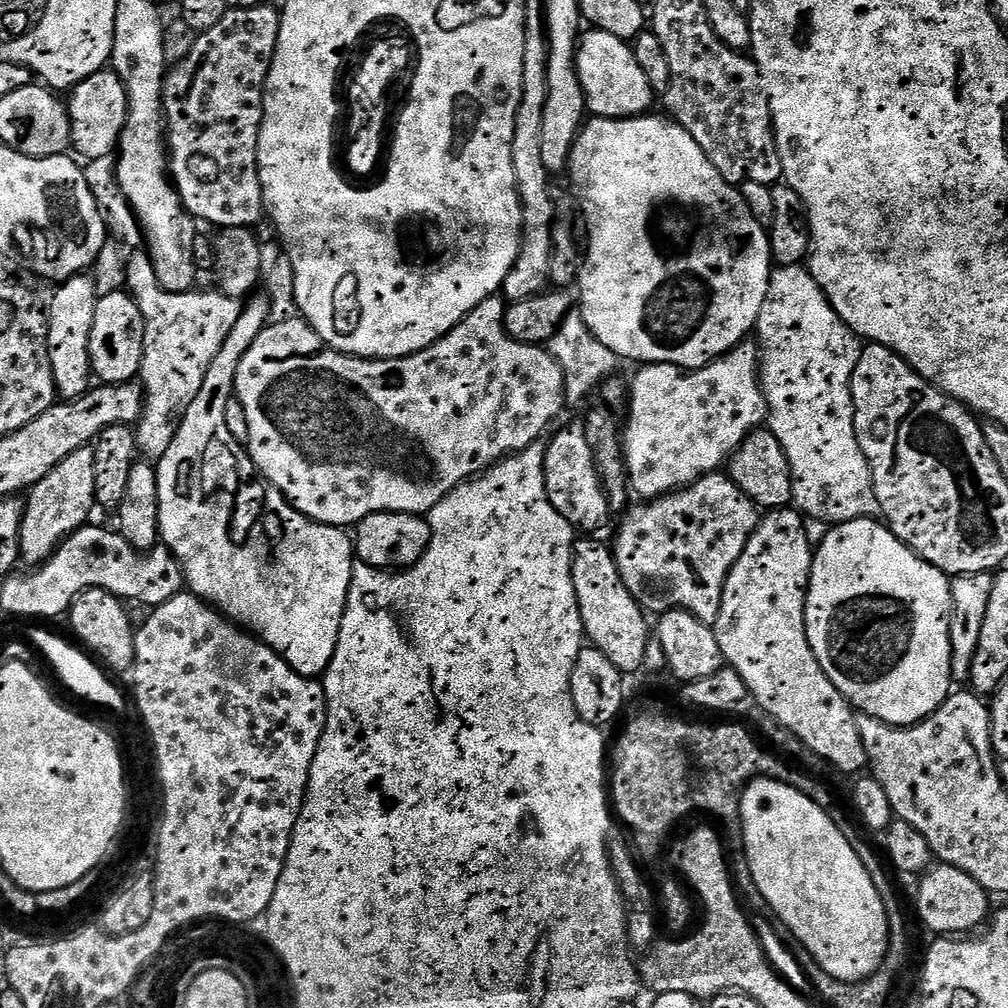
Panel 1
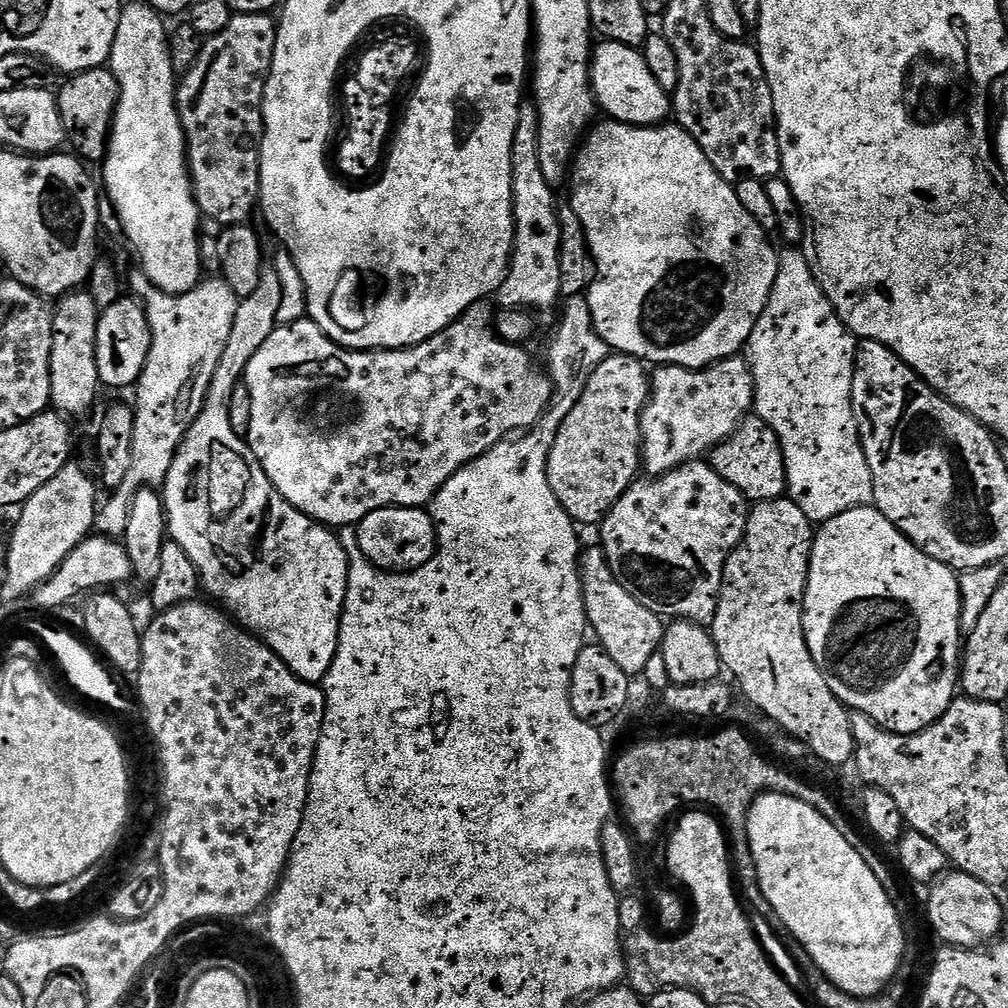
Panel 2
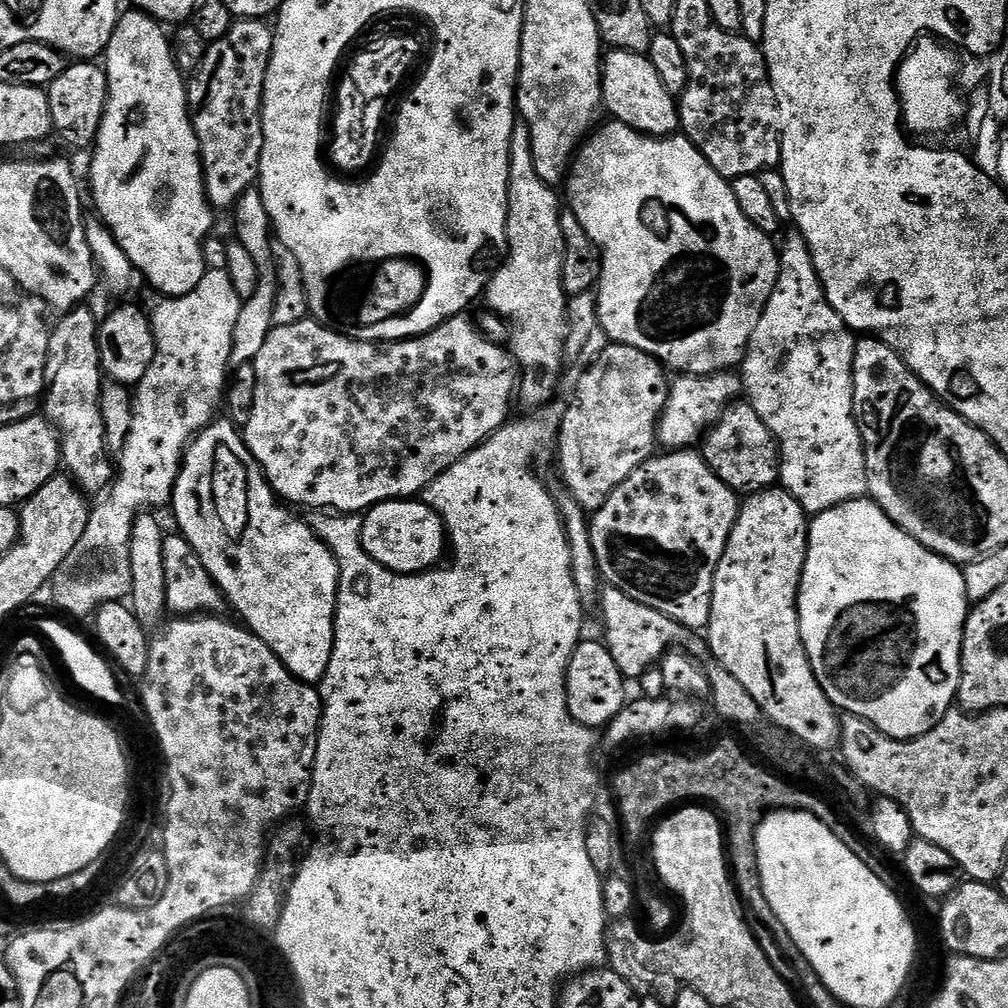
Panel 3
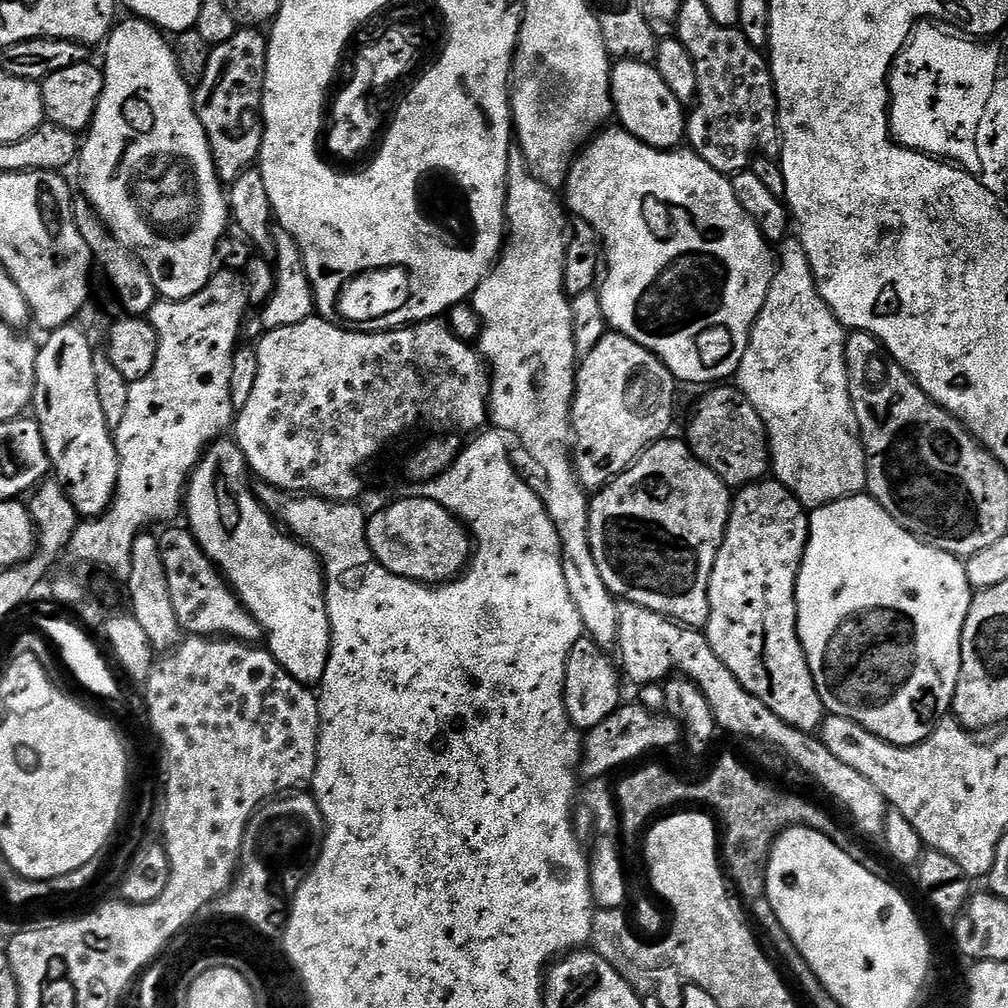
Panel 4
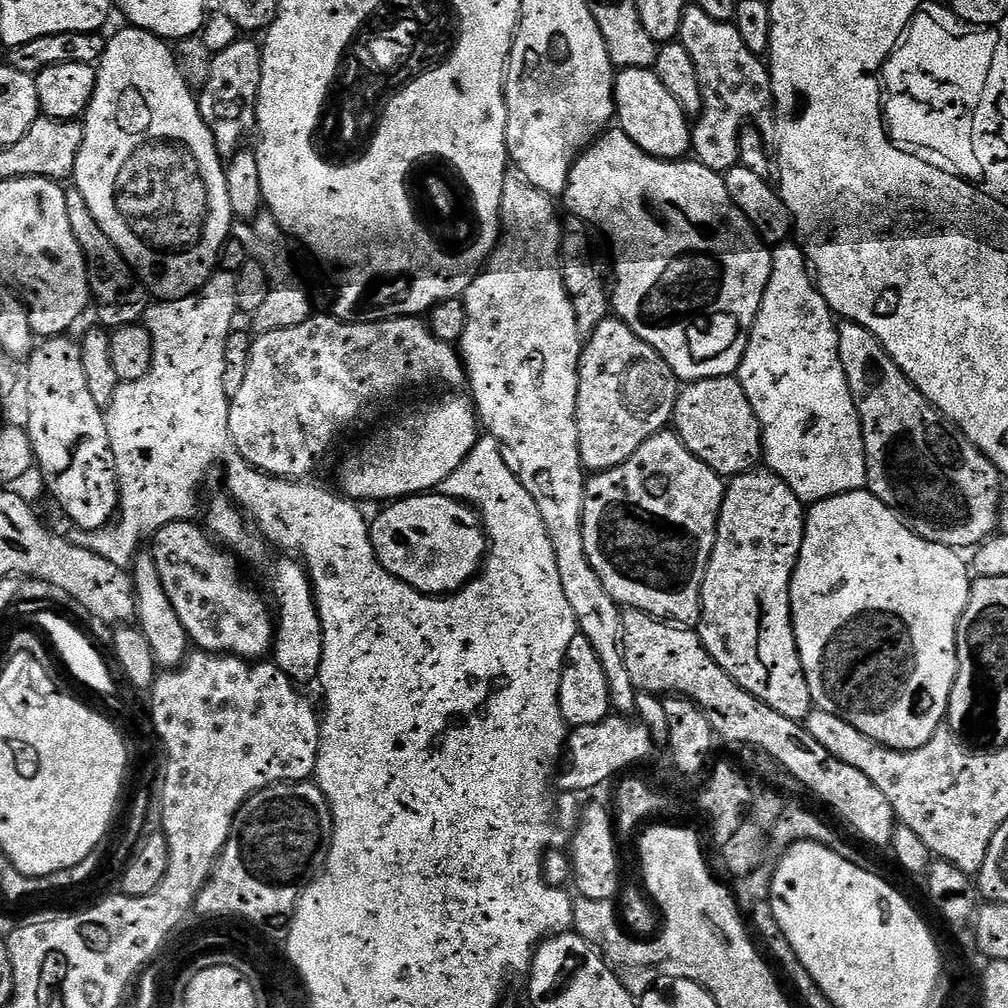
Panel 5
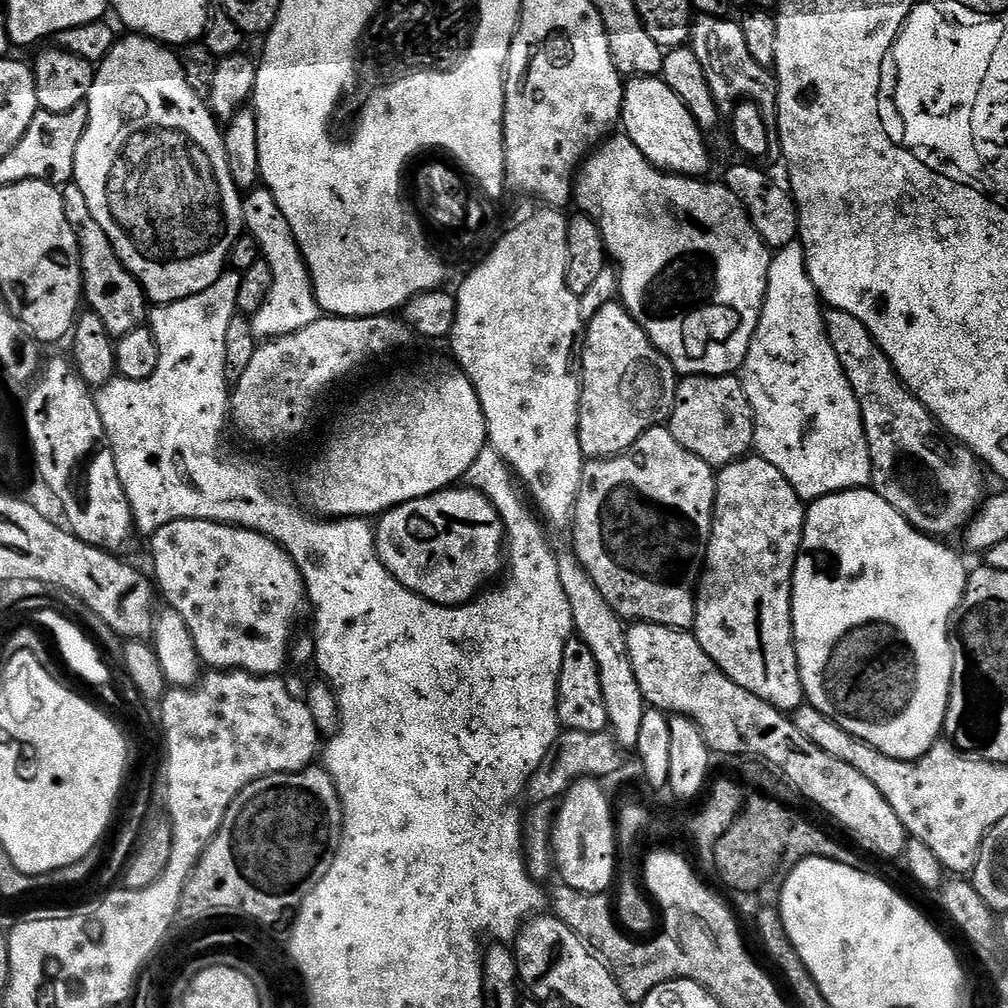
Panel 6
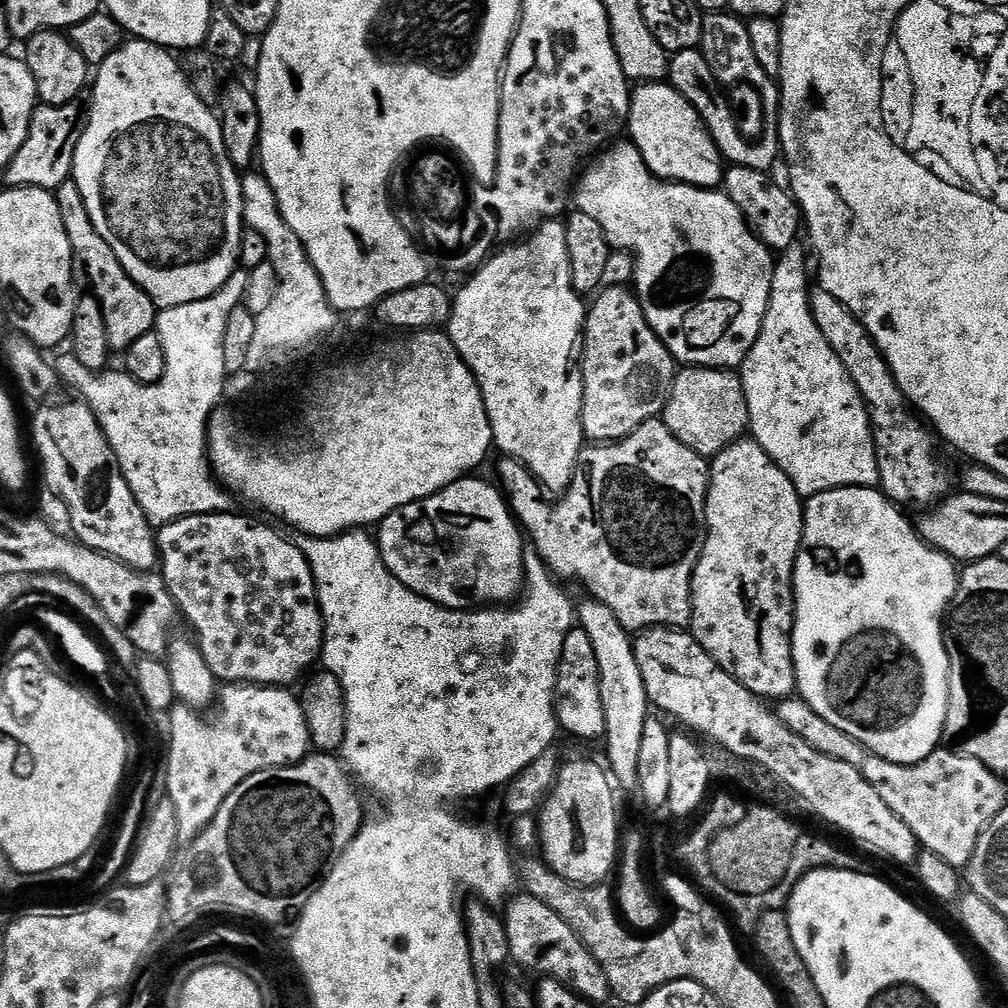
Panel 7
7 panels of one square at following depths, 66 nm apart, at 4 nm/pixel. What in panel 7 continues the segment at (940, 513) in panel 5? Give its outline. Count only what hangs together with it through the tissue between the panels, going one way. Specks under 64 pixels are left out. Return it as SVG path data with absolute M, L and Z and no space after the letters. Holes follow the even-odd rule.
M813 287L810 292L812 317L822 330L822 338L830 342L834 354L846 366L846 374L858 386L864 403L868 406L868 417L872 427L872 437L878 458L879 487L885 496L897 506L909 504L912 508L928 510L940 503L953 491L954 480L948 477L946 469L940 465L936 453L937 437L933 429L906 403L900 387L892 377L892 372L884 360L884 355L870 338L866 326L834 294L825 288Z

